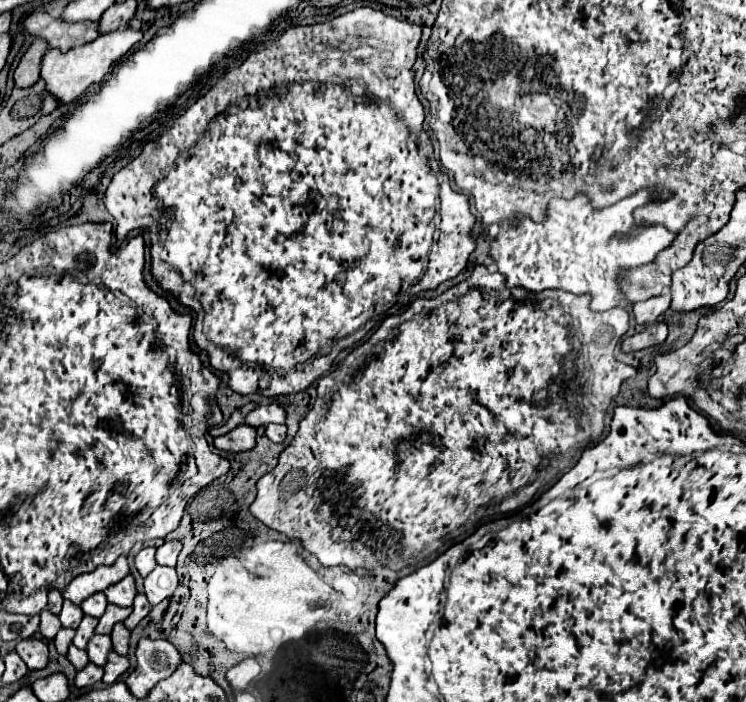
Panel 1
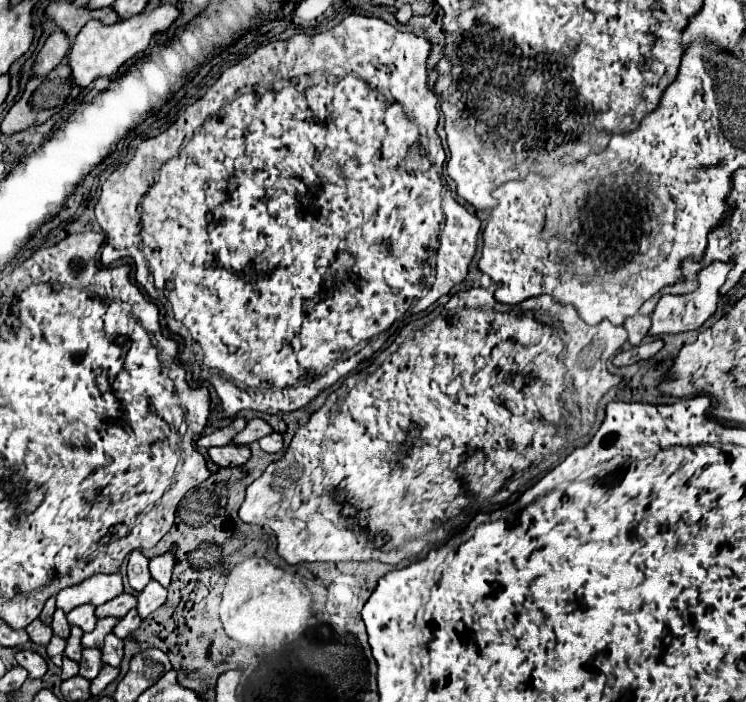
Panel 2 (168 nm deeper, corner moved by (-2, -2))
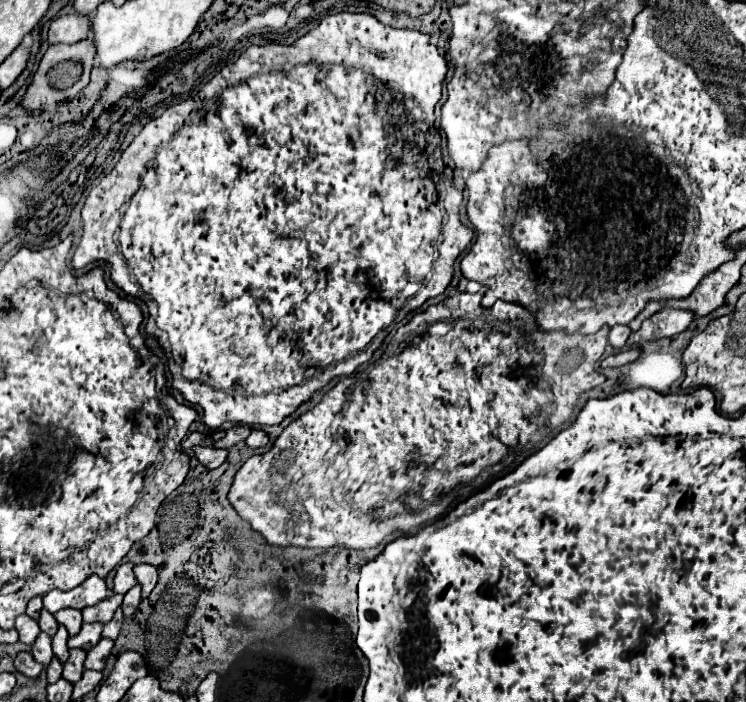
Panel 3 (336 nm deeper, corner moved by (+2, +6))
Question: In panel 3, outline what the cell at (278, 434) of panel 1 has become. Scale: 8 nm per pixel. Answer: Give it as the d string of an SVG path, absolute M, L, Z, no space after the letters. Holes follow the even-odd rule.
M252 430L252 434L246 438L246 444L248 444L250 448L254 448L254 450L264 448L264 446L268 444L268 434L262 432L262 430Z

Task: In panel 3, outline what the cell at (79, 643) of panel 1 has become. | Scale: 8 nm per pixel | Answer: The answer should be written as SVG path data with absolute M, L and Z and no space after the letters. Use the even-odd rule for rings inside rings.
M60 626L58 632L52 636L52 652L54 652L54 656L60 662L68 660L68 646L66 646L66 642L68 642L68 632L66 632L64 626Z

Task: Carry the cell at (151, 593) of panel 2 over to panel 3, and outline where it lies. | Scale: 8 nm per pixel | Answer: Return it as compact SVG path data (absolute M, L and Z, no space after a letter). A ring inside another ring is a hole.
M134 586L132 590L128 590L126 594L124 594L124 602L122 602L122 612L124 612L124 616L132 616L134 614L134 610L138 608L138 604L140 604L140 586Z

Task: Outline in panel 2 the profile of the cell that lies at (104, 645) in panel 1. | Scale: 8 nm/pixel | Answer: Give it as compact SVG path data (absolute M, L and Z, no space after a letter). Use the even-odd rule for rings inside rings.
M84 648L82 660L80 660L80 676L92 680L92 678L98 676L100 668L102 668L100 650L98 650L98 648Z

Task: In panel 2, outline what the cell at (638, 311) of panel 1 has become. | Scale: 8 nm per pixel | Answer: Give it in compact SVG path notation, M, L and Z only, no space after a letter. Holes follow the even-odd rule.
M634 314L634 316L626 318L626 322L624 322L624 328L628 330L628 342L630 342L632 346L640 344L640 342L646 338L646 334L648 334L648 328L652 326L652 318L650 318L650 316L652 316L652 314L648 314L648 316Z

